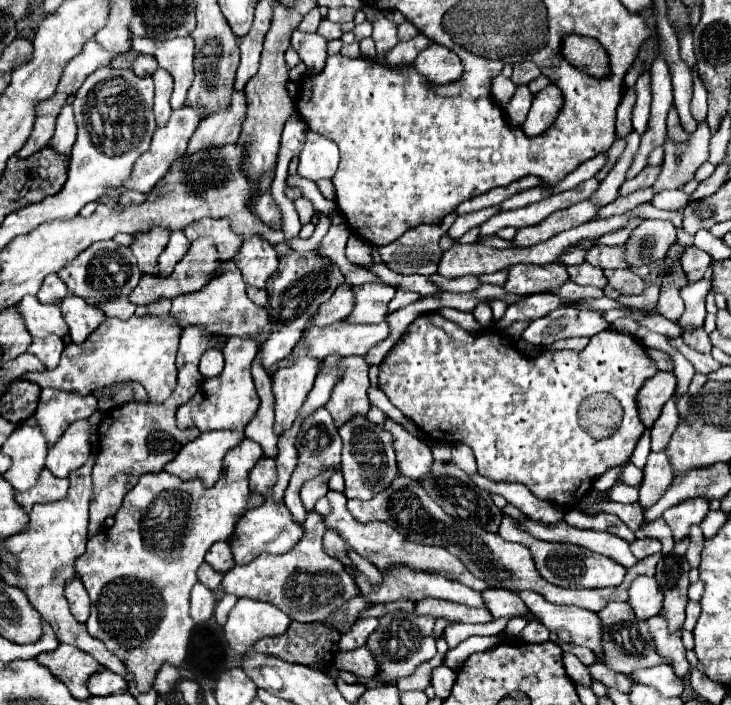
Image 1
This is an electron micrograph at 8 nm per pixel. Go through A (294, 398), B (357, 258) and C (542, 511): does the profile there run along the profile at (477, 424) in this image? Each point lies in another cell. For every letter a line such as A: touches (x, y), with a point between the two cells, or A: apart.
A: apart
B: apart
C: touches (524, 485)

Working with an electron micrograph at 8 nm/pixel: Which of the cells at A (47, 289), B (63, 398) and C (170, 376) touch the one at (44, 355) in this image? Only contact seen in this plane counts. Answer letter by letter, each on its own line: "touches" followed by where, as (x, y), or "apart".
A: apart
B: apart
C: touches (58, 362)

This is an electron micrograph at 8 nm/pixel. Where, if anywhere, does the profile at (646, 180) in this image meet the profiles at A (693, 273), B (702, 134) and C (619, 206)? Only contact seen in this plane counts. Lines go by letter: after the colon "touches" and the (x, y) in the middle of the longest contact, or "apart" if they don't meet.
A: apart
B: touches (658, 176)
C: touches (634, 191)

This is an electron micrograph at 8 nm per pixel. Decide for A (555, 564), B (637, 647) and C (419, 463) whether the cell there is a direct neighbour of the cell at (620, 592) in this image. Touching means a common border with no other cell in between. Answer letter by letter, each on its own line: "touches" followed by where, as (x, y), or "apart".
A: touches (549, 581)
B: touches (612, 601)
C: touches (408, 477)

